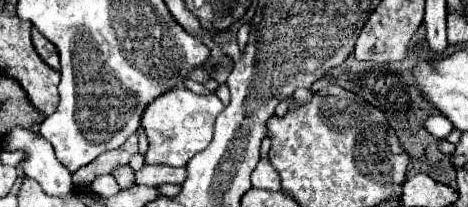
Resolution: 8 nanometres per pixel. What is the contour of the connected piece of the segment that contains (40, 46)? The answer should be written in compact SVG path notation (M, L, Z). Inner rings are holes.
M33 29L33 47L35 47L35 51L39 53L39 57L41 57L51 69L59 71L59 55L57 55L57 49L55 49L37 29Z

